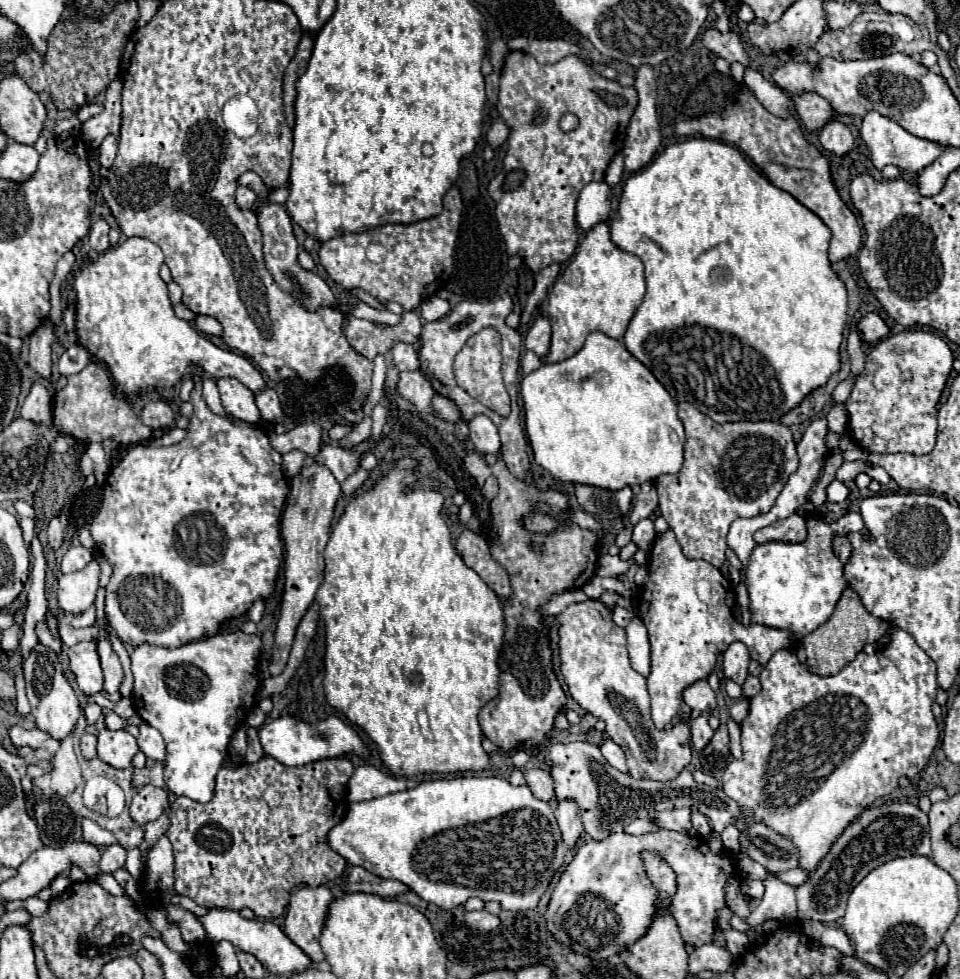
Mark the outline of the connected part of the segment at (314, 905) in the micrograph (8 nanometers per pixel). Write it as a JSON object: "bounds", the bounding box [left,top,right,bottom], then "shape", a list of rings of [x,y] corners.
{"bounds":[285,883,333,963],"shape":[[[305,883],[291,889],[291,899],[285,913],[285,935],[299,945],[315,963],[321,963],[323,951],[319,945],[321,923],[325,923],[325,907],[333,893],[325,887],[309,887]]]}

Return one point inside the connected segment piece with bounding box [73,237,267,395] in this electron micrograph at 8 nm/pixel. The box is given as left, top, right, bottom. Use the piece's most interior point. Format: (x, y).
(124, 317)

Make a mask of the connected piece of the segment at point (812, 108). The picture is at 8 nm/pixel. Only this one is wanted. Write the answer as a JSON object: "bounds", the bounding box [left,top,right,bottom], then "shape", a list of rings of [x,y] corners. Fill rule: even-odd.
{"bounds":[793,91,833,131],"shape":[[[805,91],[799,95],[793,95],[793,103],[797,109],[797,117],[809,131],[821,129],[833,117],[833,109],[829,101],[817,93]]]}

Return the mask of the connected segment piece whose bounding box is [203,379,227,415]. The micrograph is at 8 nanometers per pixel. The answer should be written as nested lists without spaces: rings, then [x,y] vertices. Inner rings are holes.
[[[205,379],[203,381],[203,399],[207,401],[209,409],[217,415],[227,415],[225,409],[221,407],[221,399],[219,399],[219,391],[217,391],[217,383],[213,379]]]

